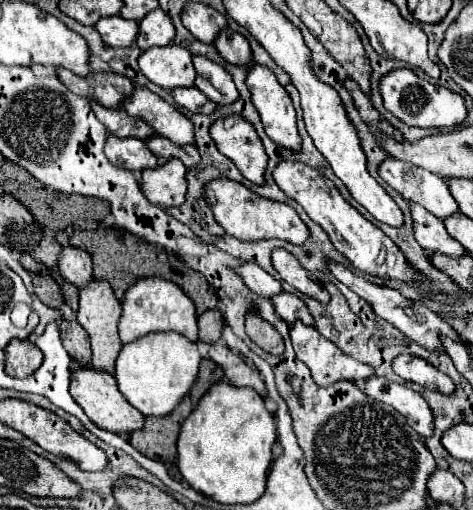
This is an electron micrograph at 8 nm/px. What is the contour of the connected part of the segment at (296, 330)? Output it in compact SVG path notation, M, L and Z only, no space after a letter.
M296 322L290 326L290 338L296 350L296 356L310 368L312 378L320 384L320 386L330 386L334 384L334 380L352 380L352 382L360 382L366 380L374 374L374 370L364 364L364 362L356 362L354 358L350 358L348 354L344 354L342 350L336 348L336 344L328 342L322 334L318 334L318 330L314 326L306 326L302 322Z

